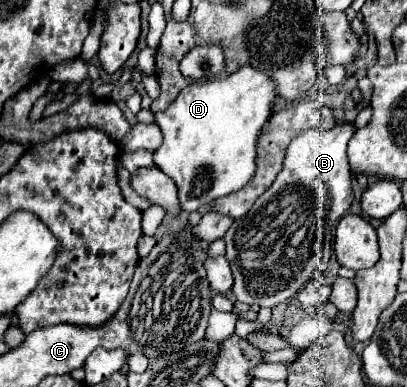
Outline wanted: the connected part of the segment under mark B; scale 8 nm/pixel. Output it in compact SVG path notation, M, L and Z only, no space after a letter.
M338 124L328 132L306 130L296 136L286 148L284 168L278 174L276 182L256 200L252 210L240 220L234 220L226 232L226 260L230 262L234 274L232 292L236 300L250 306L258 304L260 308L274 308L292 296L314 276L320 268L324 270L330 260L330 230L346 214L352 204L352 172L346 158L346 144L354 134L352 124Z

